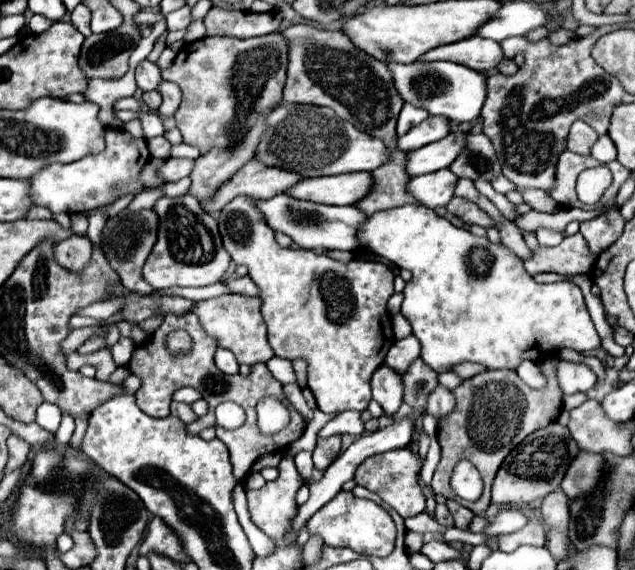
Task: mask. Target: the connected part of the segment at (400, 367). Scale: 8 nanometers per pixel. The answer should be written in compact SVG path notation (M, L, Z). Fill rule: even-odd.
M407 335L407 337L393 343L393 347L387 353L385 363L389 367L393 367L395 371L405 373L405 369L411 365L411 361L415 361L419 357L419 353L421 353L419 339L415 335Z

